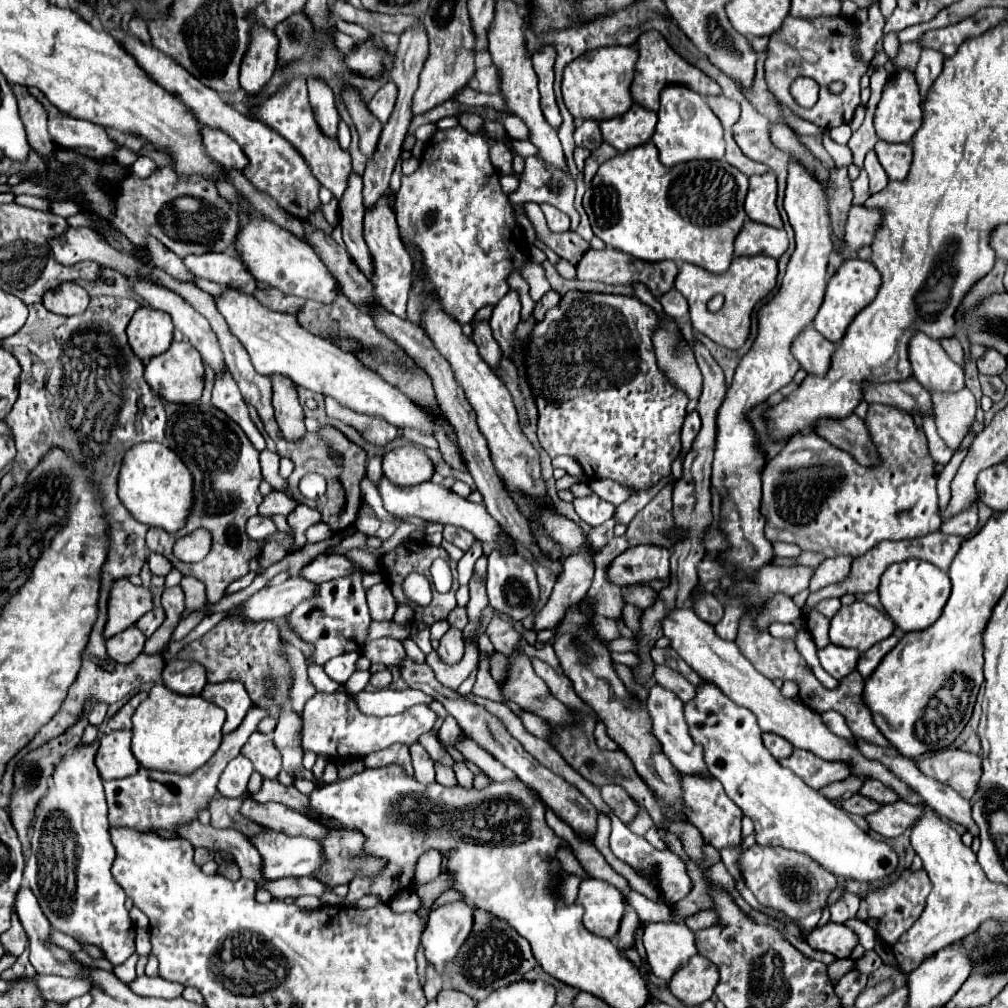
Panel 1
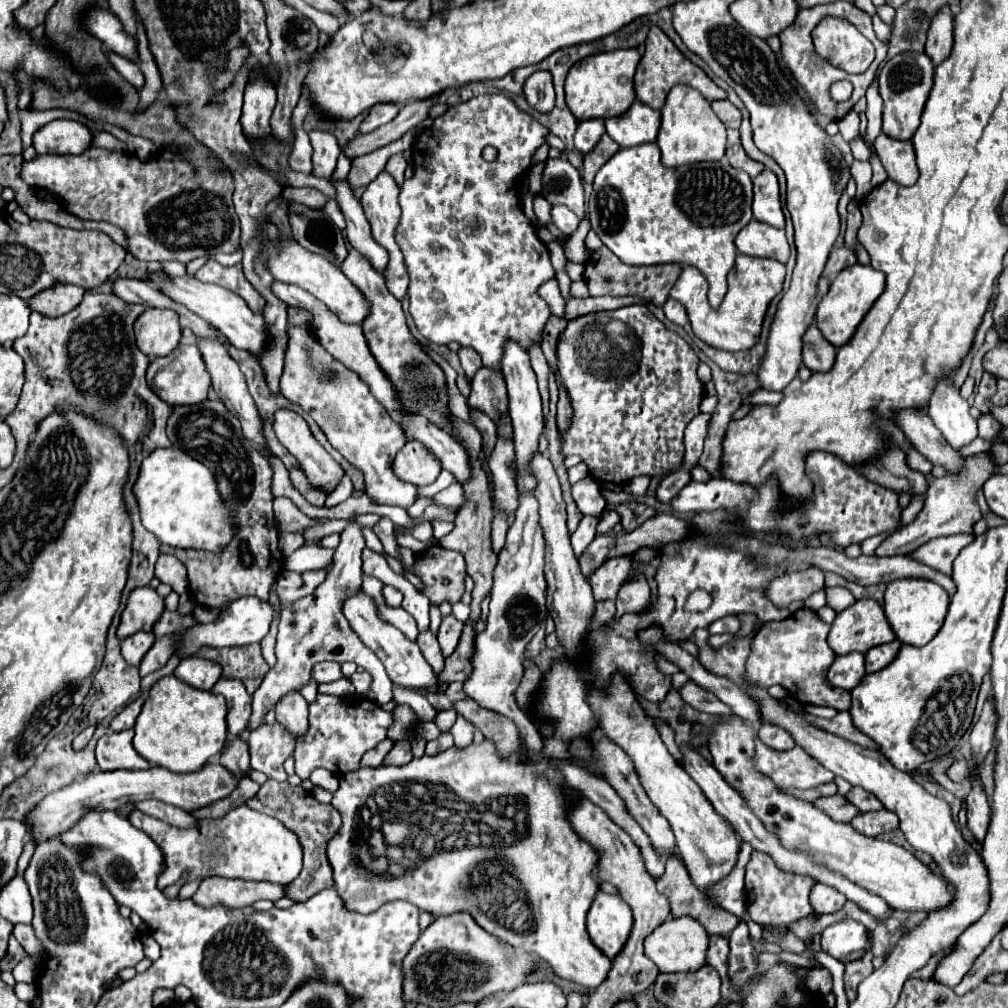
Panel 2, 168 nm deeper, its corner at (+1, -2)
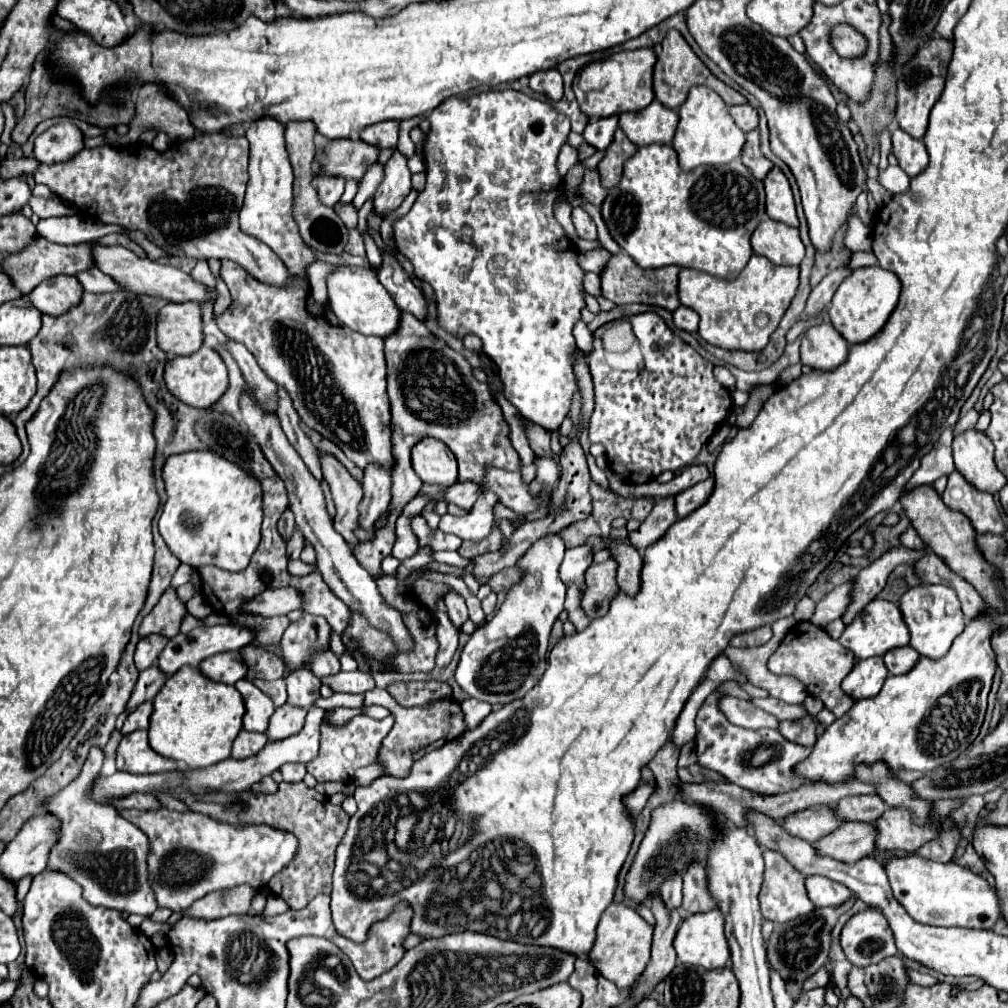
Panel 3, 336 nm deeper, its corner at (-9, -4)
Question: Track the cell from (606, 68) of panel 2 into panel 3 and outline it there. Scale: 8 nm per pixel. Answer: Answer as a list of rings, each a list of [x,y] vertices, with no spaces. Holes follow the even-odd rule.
[[[638,48],[638,50],[622,50],[604,60],[584,66],[574,78],[574,94],[580,110],[586,116],[596,116],[596,118],[644,110],[654,100],[652,92],[654,62],[656,54],[652,48]]]

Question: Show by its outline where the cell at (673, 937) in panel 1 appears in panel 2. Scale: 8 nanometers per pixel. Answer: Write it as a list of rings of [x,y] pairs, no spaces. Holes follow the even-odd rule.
[[[678,916],[672,920],[666,920],[666,924],[658,926],[644,942],[646,956],[658,964],[660,972],[696,972],[698,968],[706,966],[706,950],[708,950],[710,934],[706,928],[690,918],[690,916]]]

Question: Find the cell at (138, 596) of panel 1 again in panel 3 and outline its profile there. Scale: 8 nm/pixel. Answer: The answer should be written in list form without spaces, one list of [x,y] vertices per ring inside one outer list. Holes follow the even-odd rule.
[[[168,588],[160,596],[160,600],[152,608],[152,612],[148,616],[144,616],[138,634],[140,636],[162,634],[166,638],[172,638],[172,636],[178,634],[178,628],[180,628],[184,614],[186,614],[186,606],[178,600],[176,590]]]

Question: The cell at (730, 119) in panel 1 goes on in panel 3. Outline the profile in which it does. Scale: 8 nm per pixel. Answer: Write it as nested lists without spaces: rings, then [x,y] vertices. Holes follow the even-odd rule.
[[[742,104],[742,106],[732,106],[730,108],[730,116],[734,118],[734,122],[738,124],[740,130],[750,132],[758,126],[758,112],[756,108],[752,108],[750,104]]]

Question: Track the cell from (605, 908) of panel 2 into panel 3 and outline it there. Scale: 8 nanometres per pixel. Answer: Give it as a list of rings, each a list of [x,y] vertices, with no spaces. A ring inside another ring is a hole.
[[[612,902],[604,912],[596,928],[596,942],[590,958],[596,962],[596,970],[614,982],[620,990],[628,990],[636,978],[642,974],[650,958],[652,926],[624,902]]]

